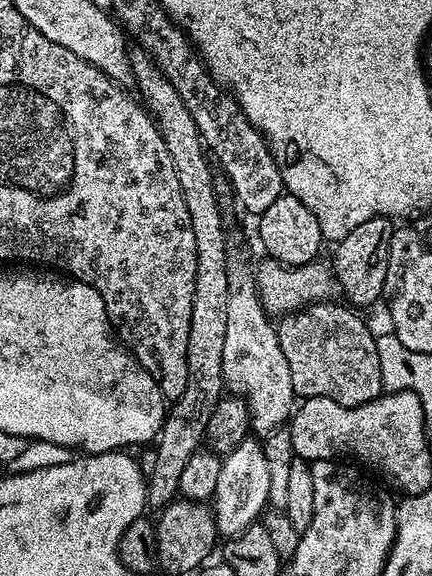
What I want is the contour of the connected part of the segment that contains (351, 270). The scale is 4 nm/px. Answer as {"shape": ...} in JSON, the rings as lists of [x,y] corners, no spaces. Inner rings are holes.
{"shape":[[[373,217],[368,219],[368,223],[360,223],[360,227],[353,229],[343,241],[333,246],[332,268],[336,285],[351,306],[370,305],[377,297],[379,300],[383,296],[388,275],[388,251],[395,228],[395,222],[391,218]]]}

